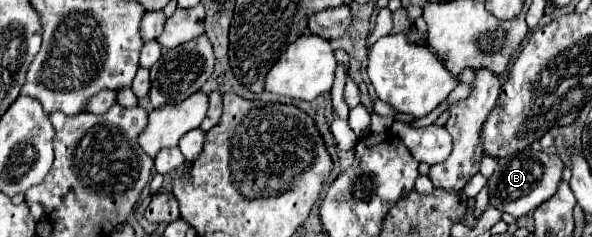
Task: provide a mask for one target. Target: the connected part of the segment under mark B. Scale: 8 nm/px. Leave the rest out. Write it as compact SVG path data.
M525 148L517 154L499 158L495 172L487 178L489 206L507 212L513 218L521 218L557 192L557 186L561 182L561 172L563 172L561 158L555 154L547 154L543 150Z

